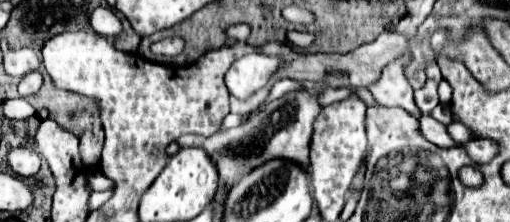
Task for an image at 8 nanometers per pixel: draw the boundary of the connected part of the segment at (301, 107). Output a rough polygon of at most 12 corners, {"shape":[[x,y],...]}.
{"shape":[[309,91],[267,103],[207,139],[219,183],[233,187],[273,159],[309,169],[319,105]]}

